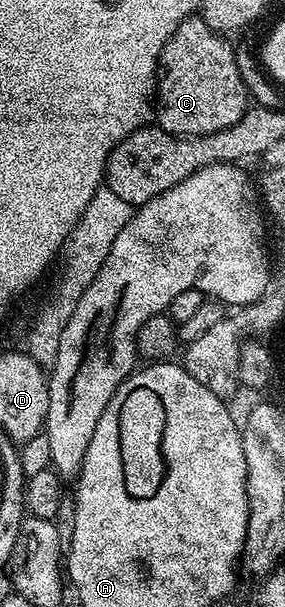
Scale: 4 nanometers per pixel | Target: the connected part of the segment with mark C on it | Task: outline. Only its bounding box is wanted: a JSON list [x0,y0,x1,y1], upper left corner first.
[155,16,251,134]

